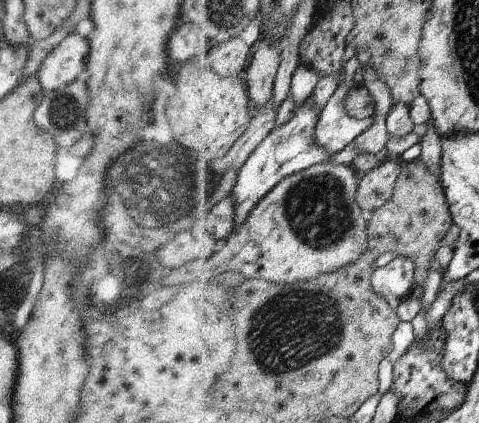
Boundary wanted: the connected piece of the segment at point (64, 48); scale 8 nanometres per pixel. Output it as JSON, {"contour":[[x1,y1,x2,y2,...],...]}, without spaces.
{"contour":[[72,33,63,39,42,61,37,79,45,94,73,83,85,70,90,52,88,38]]}

